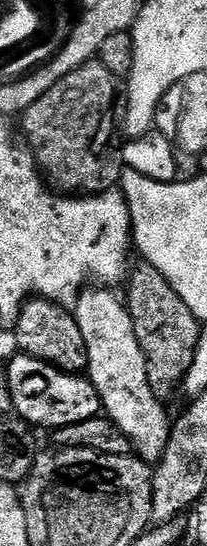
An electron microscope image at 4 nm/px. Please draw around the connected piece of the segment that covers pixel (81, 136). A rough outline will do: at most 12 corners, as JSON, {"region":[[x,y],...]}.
{"region":[[90,63],[23,115],[28,148],[65,195],[123,172],[117,77]]}

